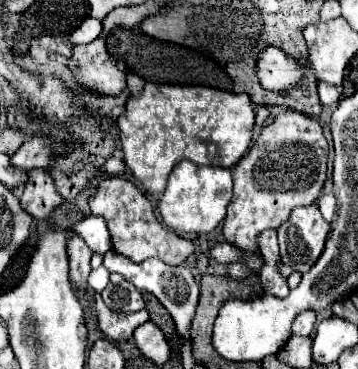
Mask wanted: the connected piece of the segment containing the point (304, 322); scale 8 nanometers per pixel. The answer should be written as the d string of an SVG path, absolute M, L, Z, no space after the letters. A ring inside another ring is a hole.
M302 311L300 315L296 315L294 323L292 323L292 333L294 335L310 335L316 323L316 315L314 311Z

